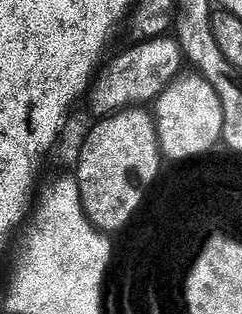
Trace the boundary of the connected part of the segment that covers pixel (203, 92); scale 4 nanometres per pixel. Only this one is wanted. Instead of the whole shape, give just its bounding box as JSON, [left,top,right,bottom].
[154,75,224,161]

